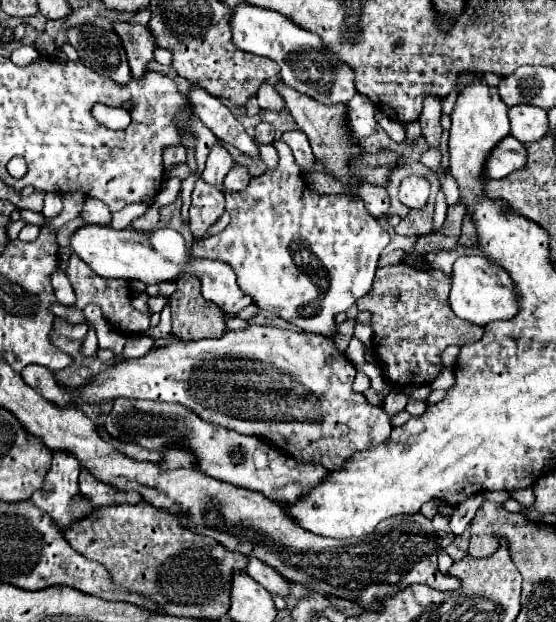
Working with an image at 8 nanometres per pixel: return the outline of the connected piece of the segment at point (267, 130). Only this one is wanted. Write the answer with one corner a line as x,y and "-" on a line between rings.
260,122
258,126
256,126
256,140
258,142
268,142
268,144
272,144
274,142
274,136
276,136
276,130
274,130
274,126
272,124
268,124
268,122

